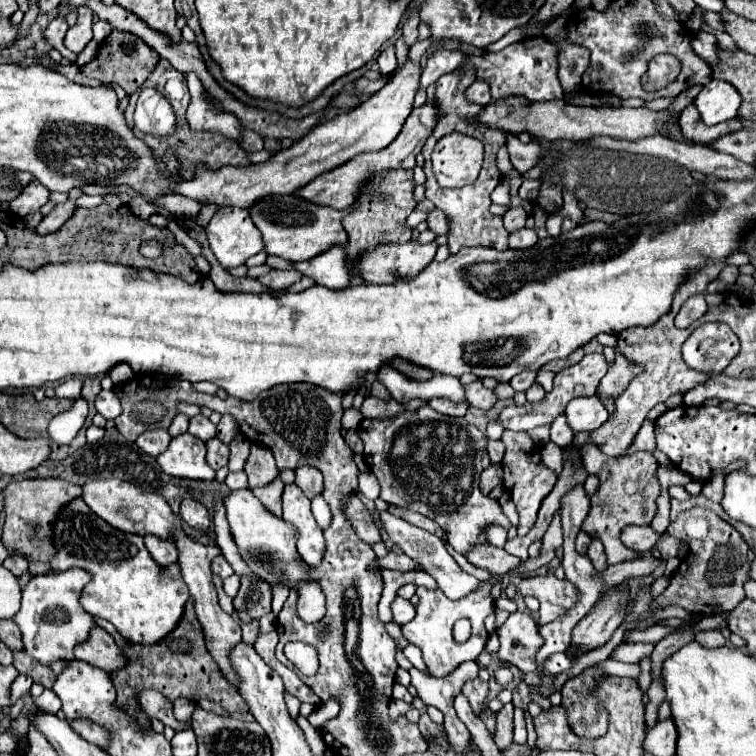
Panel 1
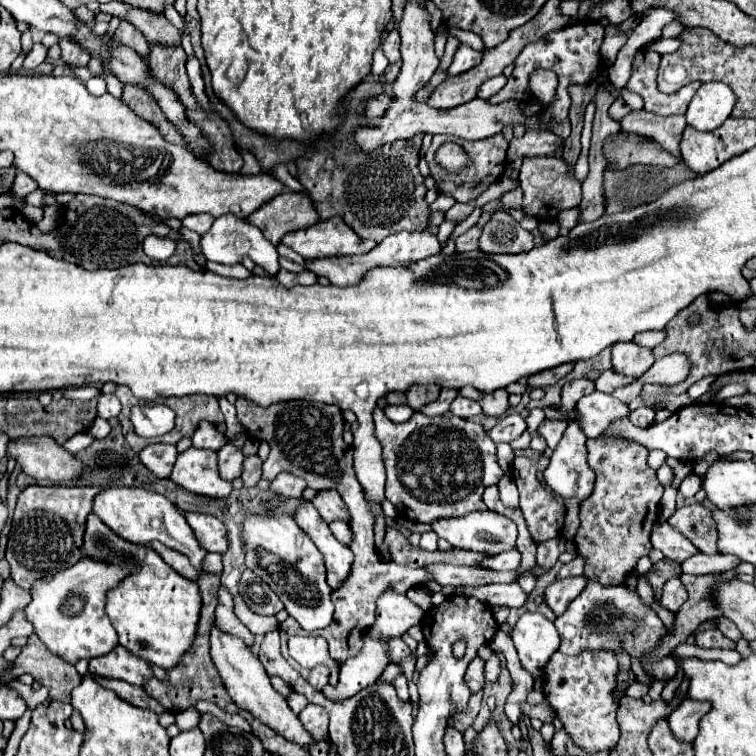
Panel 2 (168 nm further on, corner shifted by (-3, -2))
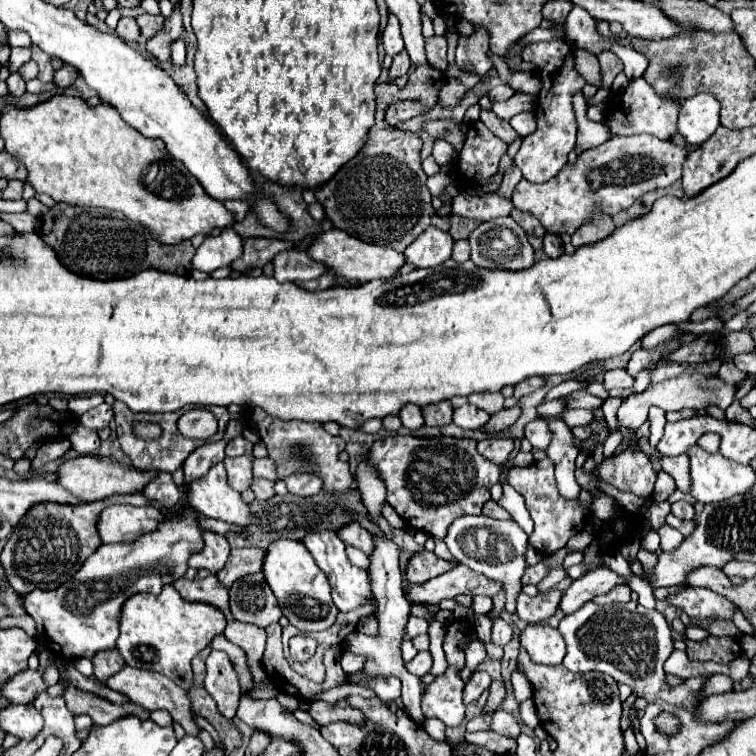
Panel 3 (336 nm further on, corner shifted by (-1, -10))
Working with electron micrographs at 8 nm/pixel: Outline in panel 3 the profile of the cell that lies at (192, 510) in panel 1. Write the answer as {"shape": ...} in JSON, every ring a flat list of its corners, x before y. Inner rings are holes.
{"shape":[[213,531,203,533,203,543,205,547,189,557,189,567,195,567,195,569,205,567,215,575,217,571,223,569,229,557,229,543,223,535,213,533]]}

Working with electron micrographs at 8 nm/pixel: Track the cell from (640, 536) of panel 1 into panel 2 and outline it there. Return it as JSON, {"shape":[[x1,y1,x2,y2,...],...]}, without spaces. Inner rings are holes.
{"shape":[[665,519,655,523,651,531,651,543,653,547,661,549,669,561,675,561,677,565,699,553,697,547,693,547,693,543,685,539,685,535,681,535,681,531,671,527]]}

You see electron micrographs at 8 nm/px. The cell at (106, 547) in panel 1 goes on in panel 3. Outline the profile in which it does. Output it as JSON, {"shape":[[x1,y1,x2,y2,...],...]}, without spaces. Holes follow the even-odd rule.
{"shape":[[165,585,159,595,137,593,123,603,117,649,127,665,161,673,189,690,193,683,191,659,203,651,215,635,223,633,225,623,221,609,211,607,209,603,189,603,173,585]]}

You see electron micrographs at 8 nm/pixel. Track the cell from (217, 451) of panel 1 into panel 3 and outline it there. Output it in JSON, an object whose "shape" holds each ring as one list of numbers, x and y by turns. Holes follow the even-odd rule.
{"shape":[[241,455,241,457,225,457,225,469,227,469,227,481,229,485,243,493,245,489,249,489,253,473,251,473,251,455]]}

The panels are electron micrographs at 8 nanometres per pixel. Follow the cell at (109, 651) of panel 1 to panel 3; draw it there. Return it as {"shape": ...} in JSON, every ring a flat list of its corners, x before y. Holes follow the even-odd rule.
{"shape":[[125,665,121,671,117,671,115,675,111,675,107,681,105,681,107,687,127,695,133,703,145,707,147,711,155,711,155,709,165,709,171,713,173,721,177,721,187,735,197,735,199,727,195,725,195,721,191,719,193,711,191,711,191,705,189,705,189,699,187,699,187,691,177,687,171,679,159,675,159,673,153,673,153,671,145,671,145,669,137,669,137,667,129,667]]}

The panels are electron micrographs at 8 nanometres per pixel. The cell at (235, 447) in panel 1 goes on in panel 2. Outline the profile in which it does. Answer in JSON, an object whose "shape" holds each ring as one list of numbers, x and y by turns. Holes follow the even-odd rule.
{"shape":[[257,455,245,459,243,475,241,475,245,487,255,487,259,483,259,479,261,479,261,465,263,465,263,461]]}

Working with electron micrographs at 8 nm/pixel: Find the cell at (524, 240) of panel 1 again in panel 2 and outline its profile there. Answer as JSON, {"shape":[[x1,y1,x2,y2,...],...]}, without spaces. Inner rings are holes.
{"shape":[[491,213,479,237,483,253,525,253,533,249,533,235,525,231,509,213]]}

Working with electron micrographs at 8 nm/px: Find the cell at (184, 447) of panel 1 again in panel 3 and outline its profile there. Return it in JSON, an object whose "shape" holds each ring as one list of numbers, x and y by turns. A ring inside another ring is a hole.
{"shape":[[223,463,213,465,203,477,183,485,183,493,191,507,211,519,241,527,249,523,249,507,243,503,241,495,227,485]]}

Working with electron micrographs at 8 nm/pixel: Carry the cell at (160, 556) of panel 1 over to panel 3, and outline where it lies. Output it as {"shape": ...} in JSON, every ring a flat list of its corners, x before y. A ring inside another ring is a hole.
{"shape":[[209,575,207,579,193,579,193,581,181,577,179,581,173,583,173,587,181,593,183,599,211,603,211,605,219,607,221,611,225,611,227,621,233,619,233,615,229,613,229,595,227,595,227,589,219,587,219,581,217,581,215,575]]}

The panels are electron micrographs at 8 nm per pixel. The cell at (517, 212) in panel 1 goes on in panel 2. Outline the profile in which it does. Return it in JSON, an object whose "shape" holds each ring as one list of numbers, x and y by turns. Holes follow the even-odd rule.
{"shape":[[515,187,509,193,503,193,503,197,499,197,499,201,505,207,521,207,521,187]]}

